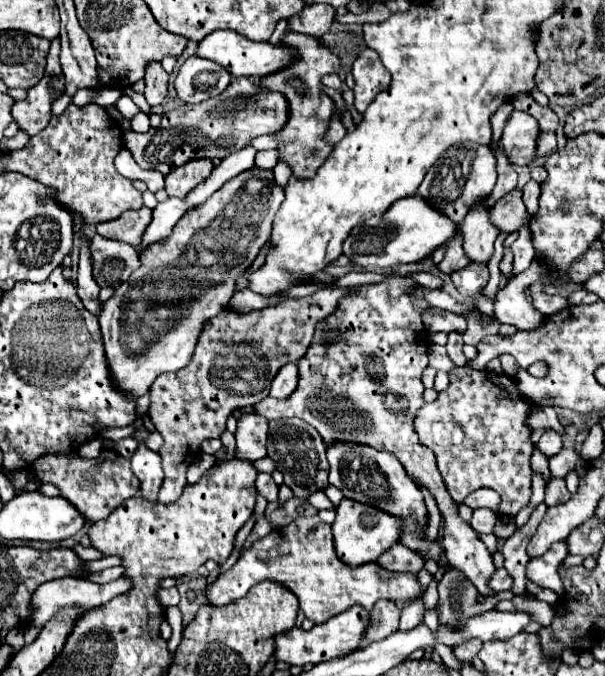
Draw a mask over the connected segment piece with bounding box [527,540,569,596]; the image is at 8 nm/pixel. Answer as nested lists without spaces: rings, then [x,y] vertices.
[[[565,540],[555,542],[545,556],[541,558],[533,558],[527,566],[527,578],[531,582],[535,582],[541,588],[551,588],[553,592],[557,592],[559,596],[563,594],[563,584],[559,574],[555,572],[559,568],[559,564],[565,560],[565,556],[569,554]]]

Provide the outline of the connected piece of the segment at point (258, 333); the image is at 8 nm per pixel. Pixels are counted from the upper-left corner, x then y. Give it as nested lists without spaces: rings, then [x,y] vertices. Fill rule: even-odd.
[[[321,288],[307,298],[287,298],[275,306],[241,314],[223,310],[211,318],[197,342],[191,362],[177,370],[161,374],[151,386],[149,418],[163,436],[159,456],[163,460],[165,478],[159,490],[159,502],[175,502],[187,480],[185,472],[199,454],[199,444],[207,438],[221,438],[227,418],[235,408],[257,404],[269,396],[271,378],[285,362],[297,362],[313,338],[315,324],[337,310],[339,300],[349,294],[347,288]],[[253,392],[253,394],[231,394]]]

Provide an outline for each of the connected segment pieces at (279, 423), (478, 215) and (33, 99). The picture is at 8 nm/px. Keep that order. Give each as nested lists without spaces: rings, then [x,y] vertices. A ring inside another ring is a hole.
[[[281,418],[269,422],[269,440],[267,440],[267,456],[275,460],[279,472],[285,476],[285,484],[295,492],[297,498],[305,500],[309,494],[323,490],[327,486],[325,476],[327,476],[327,466],[323,468],[321,464],[327,464],[327,454],[325,454],[325,444],[319,436],[319,432],[309,426],[307,422],[299,418]]]
[[[479,198],[461,224],[461,234],[465,238],[465,252],[473,262],[487,264],[493,254],[493,242],[499,236],[497,226],[489,222],[489,206],[485,206],[485,198]]]
[[[45,76],[33,90],[29,90],[25,100],[15,102],[13,120],[17,122],[19,130],[27,132],[29,136],[35,136],[37,132],[41,132],[51,120],[51,104],[55,100],[55,94],[61,94],[61,92],[63,92],[63,78]]]

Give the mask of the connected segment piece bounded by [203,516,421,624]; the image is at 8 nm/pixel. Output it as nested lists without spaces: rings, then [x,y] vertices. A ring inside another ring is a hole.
[[[299,516],[289,526],[273,530],[265,538],[253,542],[251,548],[243,550],[233,568],[229,568],[213,584],[203,588],[203,594],[211,606],[221,608],[243,598],[251,586],[265,580],[277,582],[291,590],[299,598],[299,606],[305,616],[315,624],[321,624],[349,610],[353,604],[361,604],[367,612],[371,612],[373,604],[379,598],[405,602],[421,596],[421,586],[417,582],[417,576],[413,574],[389,572],[375,562],[363,566],[343,564],[333,548],[331,526],[325,524],[319,516]]]

